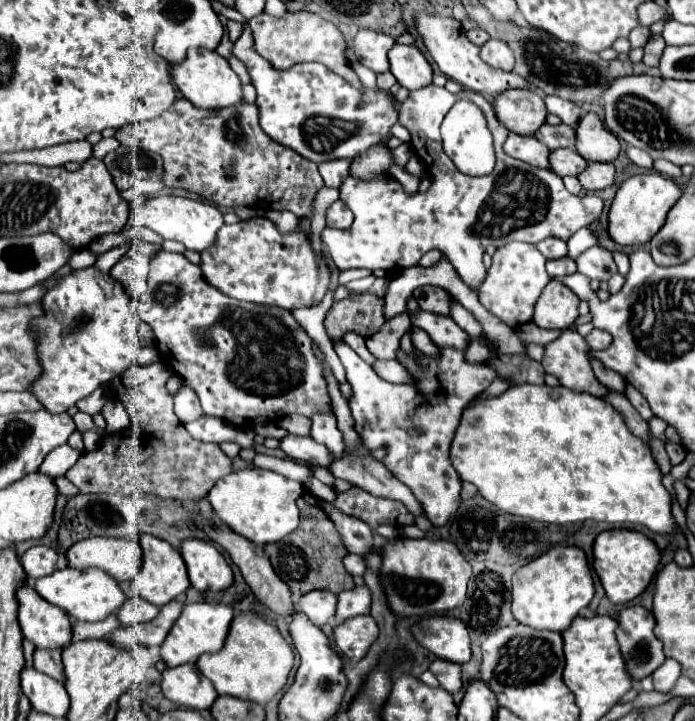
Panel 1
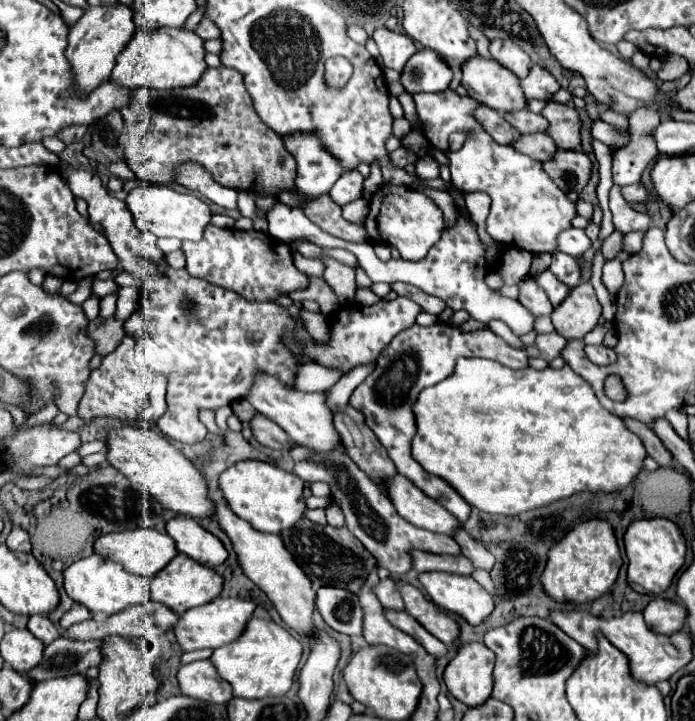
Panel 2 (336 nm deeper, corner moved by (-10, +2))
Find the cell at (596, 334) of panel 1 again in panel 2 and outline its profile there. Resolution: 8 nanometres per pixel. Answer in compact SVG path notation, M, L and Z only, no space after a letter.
M586 345L586 357L596 365L610 365L616 361L616 351L606 345Z

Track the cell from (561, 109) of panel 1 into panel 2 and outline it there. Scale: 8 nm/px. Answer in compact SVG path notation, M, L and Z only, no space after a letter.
M534 65L528 73L528 77L522 79L522 89L528 99L550 101L550 97L560 91L560 83L546 69Z

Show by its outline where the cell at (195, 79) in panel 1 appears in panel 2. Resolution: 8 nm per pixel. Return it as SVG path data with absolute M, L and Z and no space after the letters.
M158 29L158 33L136 31L126 49L118 55L116 67L110 77L124 87L150 87L150 89L180 89L192 87L208 69L204 61L204 39L188 29Z

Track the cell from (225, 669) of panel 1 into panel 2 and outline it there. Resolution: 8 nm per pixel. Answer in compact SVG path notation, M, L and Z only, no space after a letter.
M252 617L242 637L236 639L234 643L216 649L210 661L216 665L220 677L232 685L234 697L264 699L264 697L278 697L288 693L300 657L302 657L300 641L292 637L284 627L276 625L274 621Z

